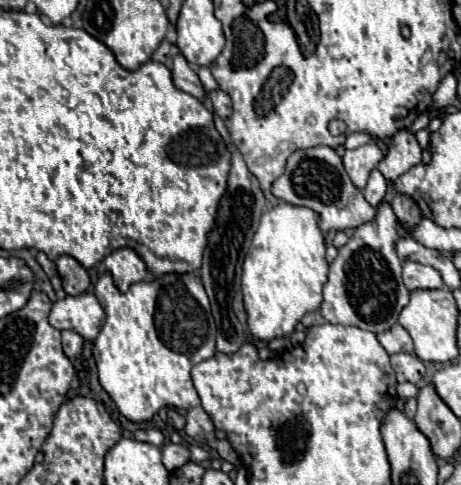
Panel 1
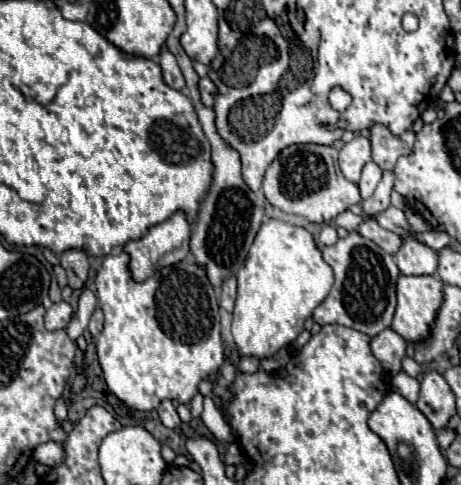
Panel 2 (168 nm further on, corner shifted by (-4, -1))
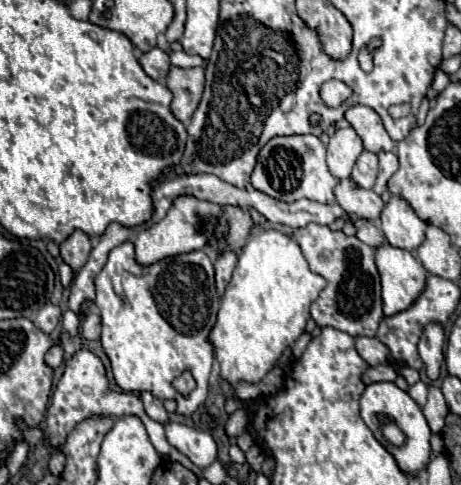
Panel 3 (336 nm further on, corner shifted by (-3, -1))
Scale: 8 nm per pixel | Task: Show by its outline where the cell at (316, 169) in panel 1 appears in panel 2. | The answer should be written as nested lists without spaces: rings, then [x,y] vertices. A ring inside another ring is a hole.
[[[313,143],[285,147],[265,171],[263,193],[273,207],[279,207],[285,213],[303,215],[313,223],[325,223],[351,205],[361,203],[357,185],[347,181],[339,171],[337,149]]]

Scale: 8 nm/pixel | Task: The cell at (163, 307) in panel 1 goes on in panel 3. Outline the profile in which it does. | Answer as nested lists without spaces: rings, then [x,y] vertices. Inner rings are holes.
[[[122,243],[118,245],[116,249],[112,249],[112,253],[108,255],[108,261],[104,265],[104,269],[98,273],[96,277],[96,307],[100,309],[100,317],[102,317],[102,349],[104,353],[108,355],[110,359],[110,365],[112,365],[112,373],[114,373],[114,381],[116,385],[126,391],[126,393],[142,393],[142,391],[150,391],[152,395],[156,395],[158,399],[176,399],[178,403],[178,411],[176,413],[182,413],[182,415],[192,415],[196,411],[196,405],[202,405],[204,399],[206,399],[206,393],[208,393],[208,377],[210,377],[210,369],[212,369],[212,363],[214,363],[214,345],[210,343],[210,331],[214,329],[216,325],[216,319],[218,319],[218,309],[220,309],[220,297],[218,297],[218,291],[214,287],[214,267],[212,267],[212,261],[210,257],[204,253],[204,251],[192,251],[192,253],[186,253],[186,255],[180,255],[180,259],[162,259],[160,263],[154,263],[150,267],[142,267],[136,263],[134,259],[134,245],[132,243]],[[184,371],[190,371],[192,377],[196,379],[196,389],[184,397],[178,393],[178,389],[172,385],[176,377],[180,377]]]

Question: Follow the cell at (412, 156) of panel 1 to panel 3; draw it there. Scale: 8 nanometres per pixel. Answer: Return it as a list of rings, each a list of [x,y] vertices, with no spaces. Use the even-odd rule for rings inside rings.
[[[356,105],[356,107],[348,109],[348,113],[344,117],[352,123],[356,133],[362,137],[366,151],[380,153],[380,151],[396,149],[396,141],[388,135],[378,113],[374,113],[372,109],[368,109],[364,105]]]

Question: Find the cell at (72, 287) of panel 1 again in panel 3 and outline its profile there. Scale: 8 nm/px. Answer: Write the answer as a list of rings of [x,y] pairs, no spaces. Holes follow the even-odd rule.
[[[76,231],[60,245],[60,257],[64,259],[64,263],[68,263],[72,267],[74,273],[78,273],[84,267],[84,263],[88,261],[90,249],[92,249],[90,237],[84,235],[82,231]]]

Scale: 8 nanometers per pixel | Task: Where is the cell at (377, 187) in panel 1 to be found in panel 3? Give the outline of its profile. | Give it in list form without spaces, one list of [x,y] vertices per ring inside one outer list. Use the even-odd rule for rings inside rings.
[[[364,151],[352,171],[352,181],[360,187],[360,189],[372,189],[374,181],[376,181],[376,173],[378,173],[378,157],[374,153]]]

